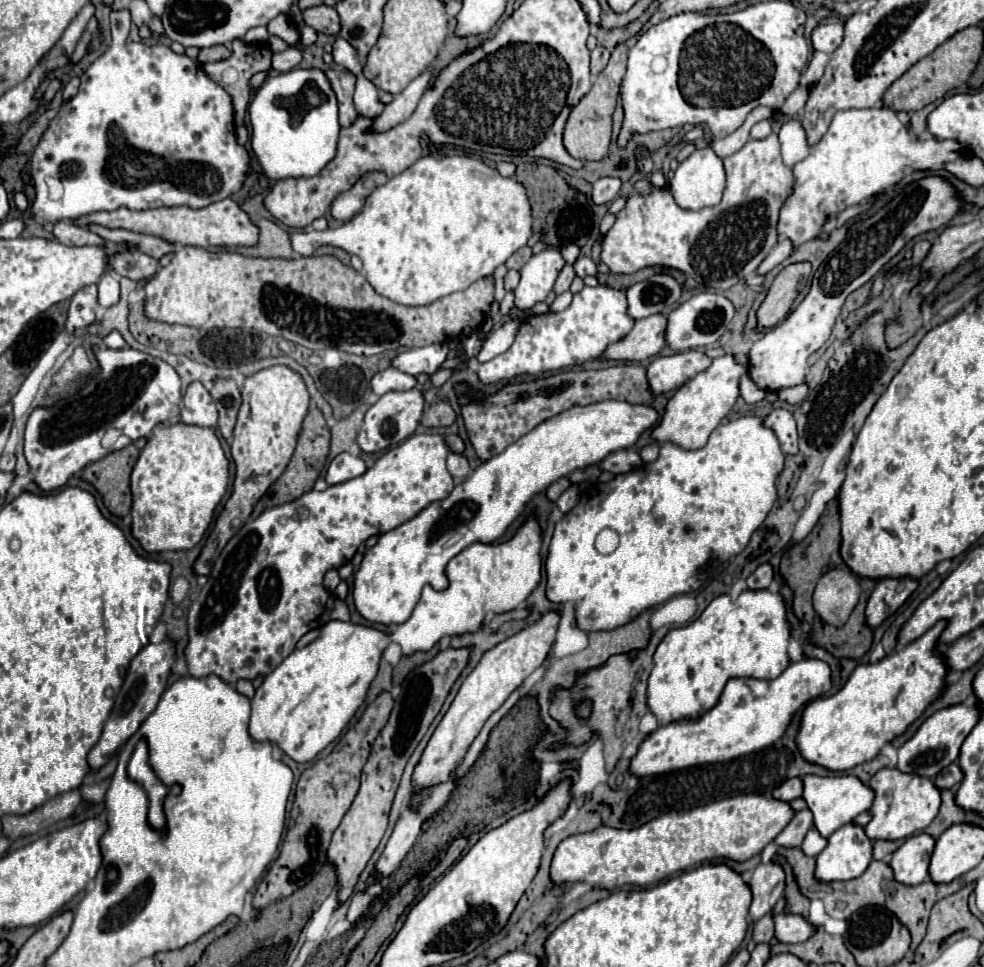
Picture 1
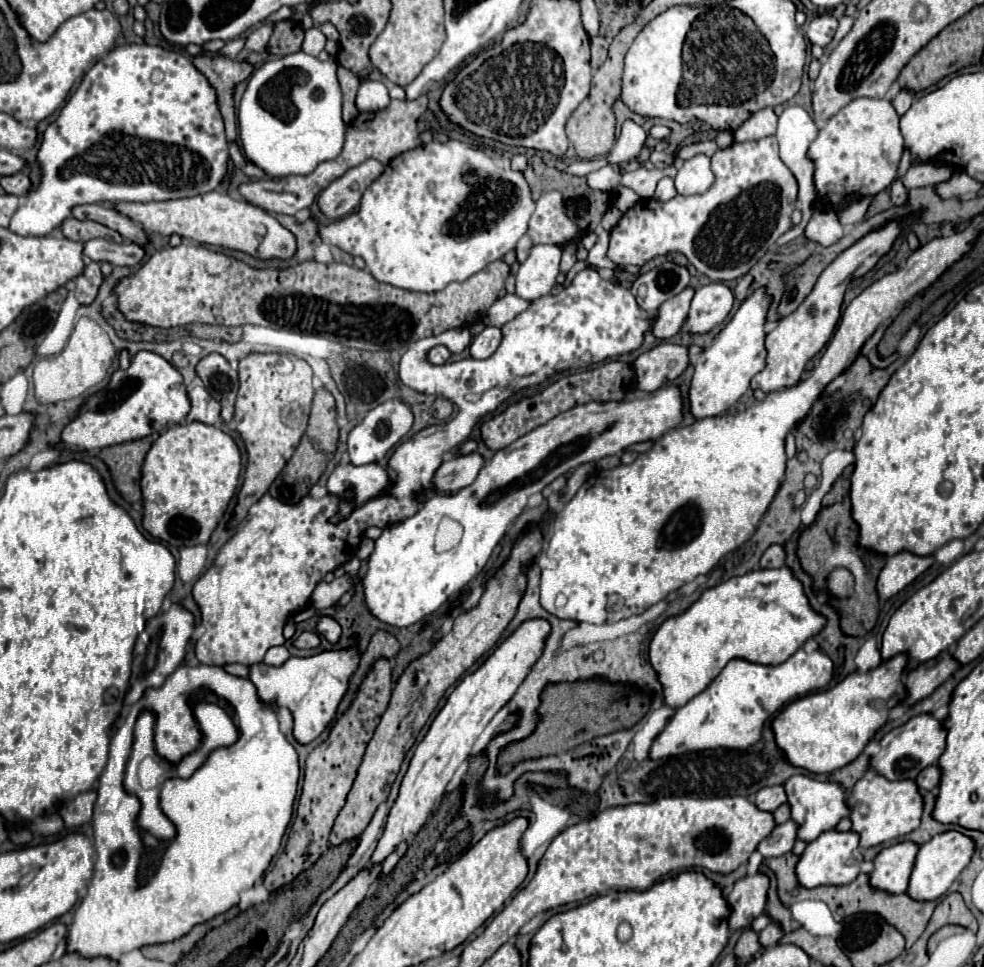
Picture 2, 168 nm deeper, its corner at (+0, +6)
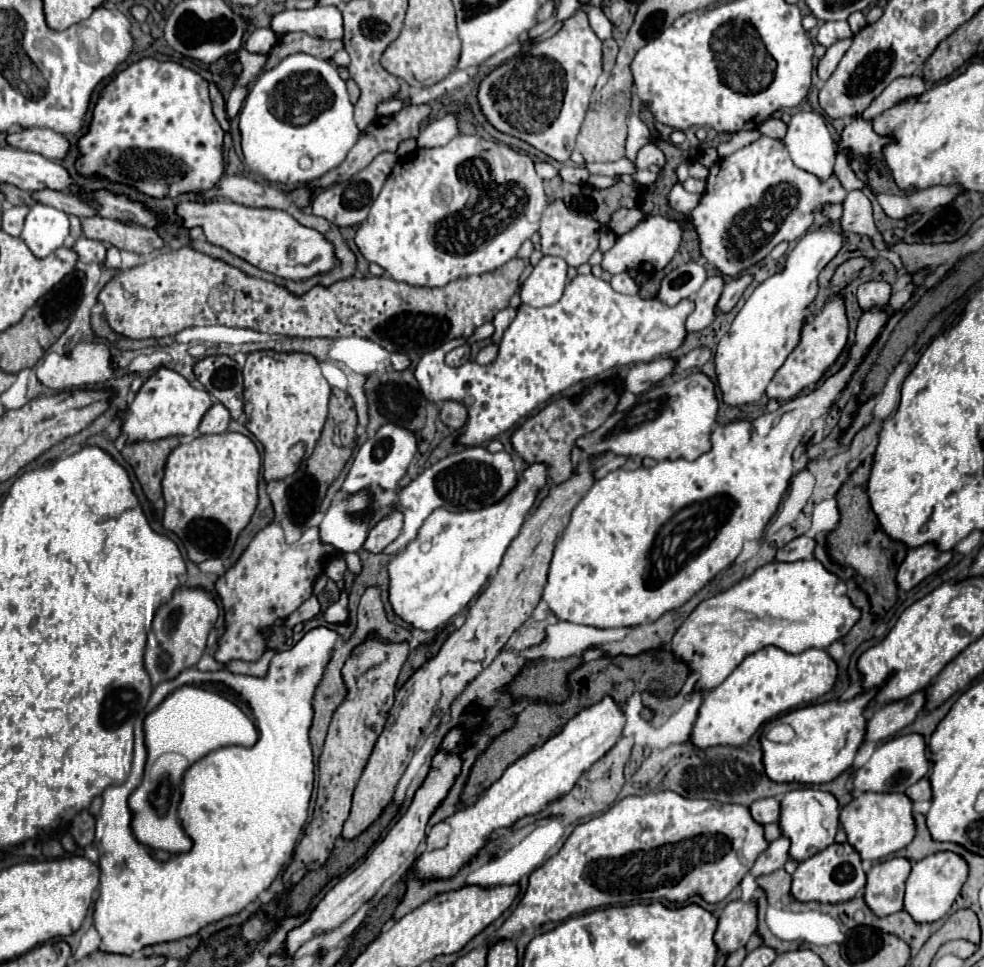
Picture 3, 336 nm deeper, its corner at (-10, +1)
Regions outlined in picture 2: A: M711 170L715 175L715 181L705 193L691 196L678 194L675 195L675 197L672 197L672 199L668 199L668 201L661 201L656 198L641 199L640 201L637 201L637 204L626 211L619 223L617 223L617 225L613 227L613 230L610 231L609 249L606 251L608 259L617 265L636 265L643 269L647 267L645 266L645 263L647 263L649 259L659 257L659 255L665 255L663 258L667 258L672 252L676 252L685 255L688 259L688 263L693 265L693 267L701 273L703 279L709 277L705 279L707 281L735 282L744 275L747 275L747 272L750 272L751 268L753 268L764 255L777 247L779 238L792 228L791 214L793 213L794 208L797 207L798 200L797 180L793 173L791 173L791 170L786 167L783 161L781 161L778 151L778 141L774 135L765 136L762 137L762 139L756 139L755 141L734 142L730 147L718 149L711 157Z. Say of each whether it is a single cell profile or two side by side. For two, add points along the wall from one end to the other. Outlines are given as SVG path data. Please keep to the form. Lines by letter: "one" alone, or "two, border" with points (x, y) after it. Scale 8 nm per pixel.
A: one

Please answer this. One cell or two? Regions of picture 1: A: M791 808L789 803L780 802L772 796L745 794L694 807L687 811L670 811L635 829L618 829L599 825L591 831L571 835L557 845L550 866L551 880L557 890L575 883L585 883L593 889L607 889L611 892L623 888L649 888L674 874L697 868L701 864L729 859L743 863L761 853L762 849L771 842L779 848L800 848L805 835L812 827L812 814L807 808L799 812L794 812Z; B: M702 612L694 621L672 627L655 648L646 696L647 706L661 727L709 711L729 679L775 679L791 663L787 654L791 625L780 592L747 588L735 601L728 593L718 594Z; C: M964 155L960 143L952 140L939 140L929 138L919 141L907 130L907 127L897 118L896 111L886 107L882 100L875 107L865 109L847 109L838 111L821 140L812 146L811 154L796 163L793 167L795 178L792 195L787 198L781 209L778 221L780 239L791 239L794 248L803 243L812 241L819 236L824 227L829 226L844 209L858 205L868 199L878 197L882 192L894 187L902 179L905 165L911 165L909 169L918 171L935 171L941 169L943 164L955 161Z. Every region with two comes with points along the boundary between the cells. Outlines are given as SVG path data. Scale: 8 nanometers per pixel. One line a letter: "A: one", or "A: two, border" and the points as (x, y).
A: two, border (795, 812), (788, 823), (774, 837), (774, 841)
B: one
C: one

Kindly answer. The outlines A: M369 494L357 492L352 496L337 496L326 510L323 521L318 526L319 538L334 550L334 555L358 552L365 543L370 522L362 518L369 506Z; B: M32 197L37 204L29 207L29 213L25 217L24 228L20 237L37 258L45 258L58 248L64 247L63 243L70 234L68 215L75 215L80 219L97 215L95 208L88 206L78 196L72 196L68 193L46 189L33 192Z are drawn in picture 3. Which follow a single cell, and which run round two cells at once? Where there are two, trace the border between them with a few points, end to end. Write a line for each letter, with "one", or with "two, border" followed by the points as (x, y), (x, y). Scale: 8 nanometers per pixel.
A: one
B: two, border (37, 204), (51, 205), (61, 209), (67, 215)

